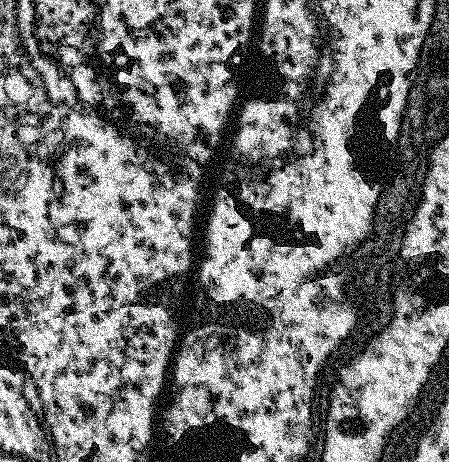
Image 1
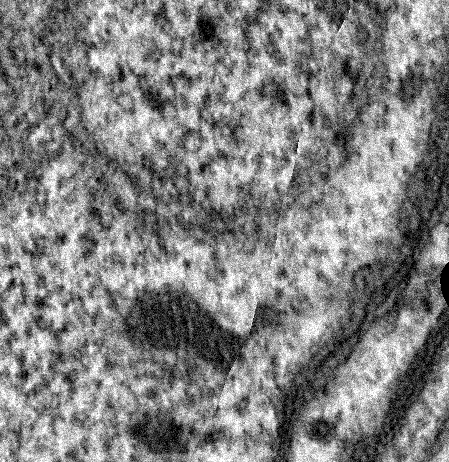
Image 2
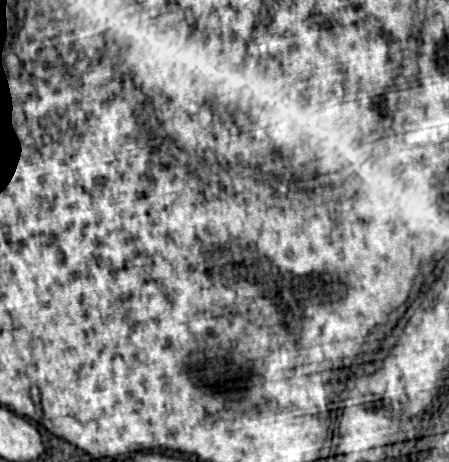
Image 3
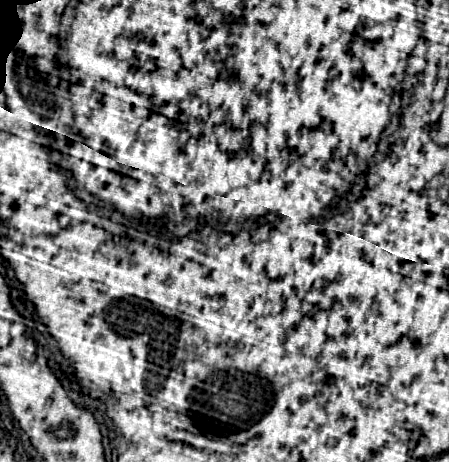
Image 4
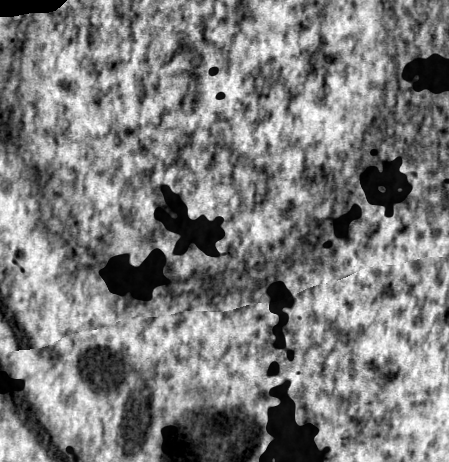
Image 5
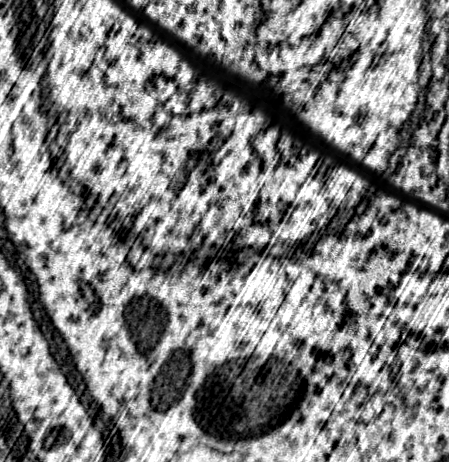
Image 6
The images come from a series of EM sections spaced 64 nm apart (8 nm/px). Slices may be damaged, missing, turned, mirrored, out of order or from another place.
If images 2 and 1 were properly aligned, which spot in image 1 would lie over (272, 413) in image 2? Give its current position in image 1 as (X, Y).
(306, 413)

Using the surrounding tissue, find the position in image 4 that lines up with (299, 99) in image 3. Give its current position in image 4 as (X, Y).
(186, 145)

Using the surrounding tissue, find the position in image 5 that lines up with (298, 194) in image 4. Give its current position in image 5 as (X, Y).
(268, 214)

